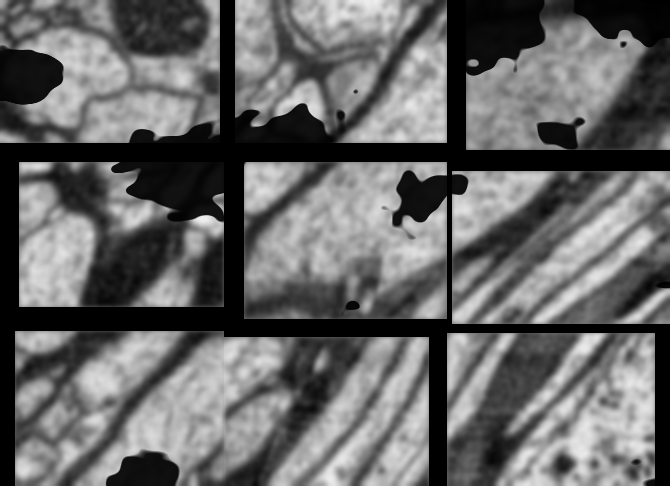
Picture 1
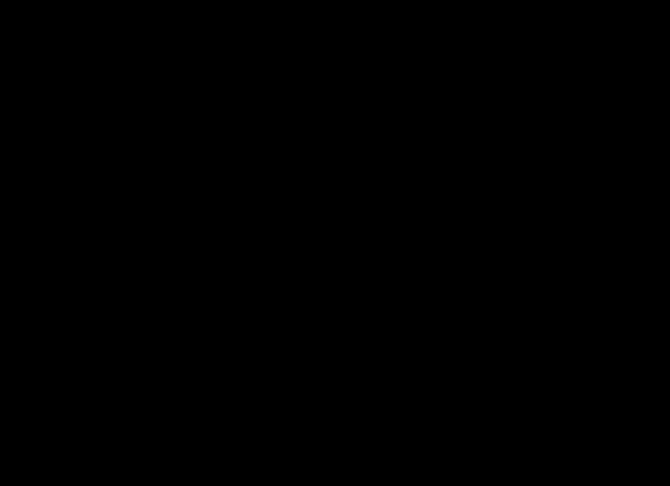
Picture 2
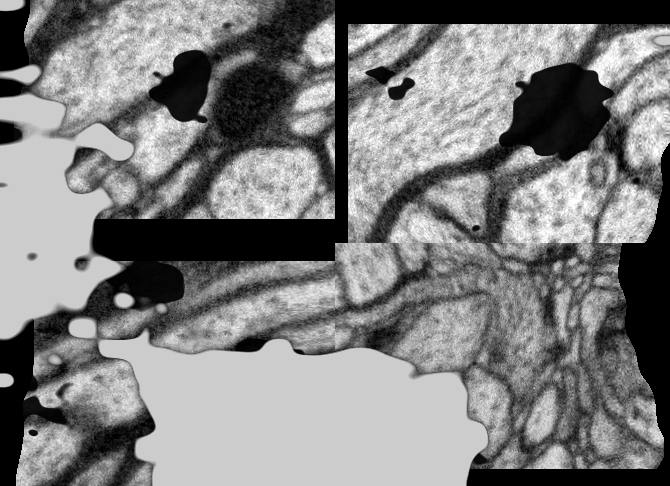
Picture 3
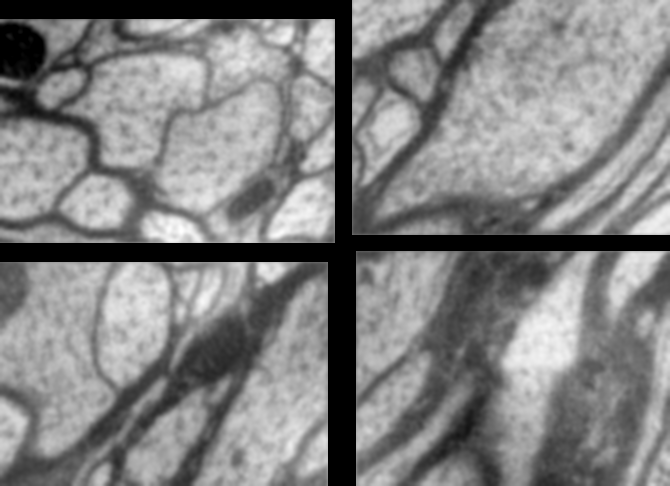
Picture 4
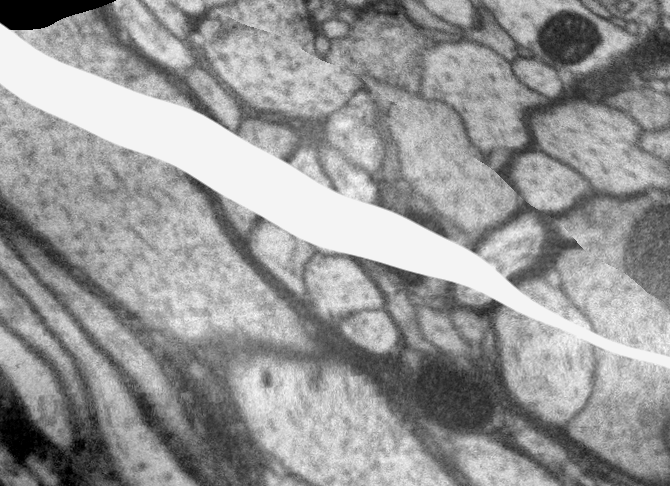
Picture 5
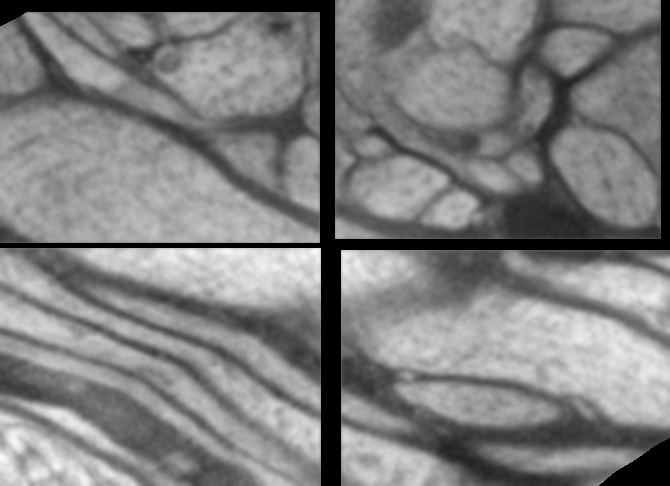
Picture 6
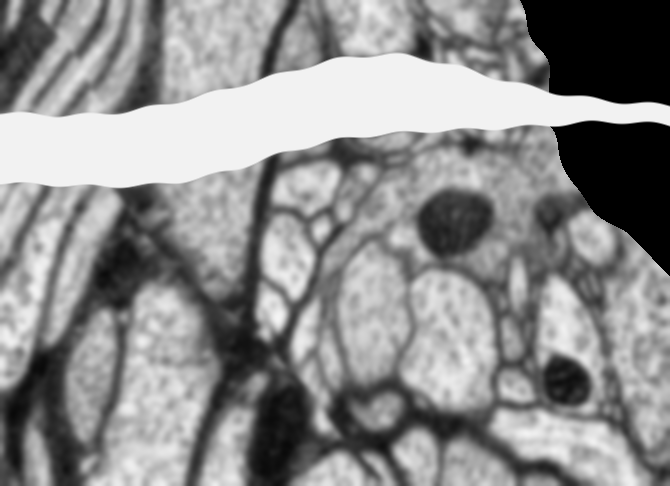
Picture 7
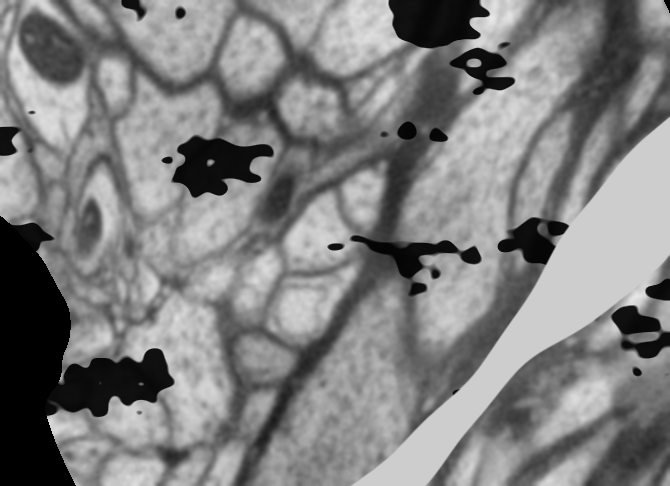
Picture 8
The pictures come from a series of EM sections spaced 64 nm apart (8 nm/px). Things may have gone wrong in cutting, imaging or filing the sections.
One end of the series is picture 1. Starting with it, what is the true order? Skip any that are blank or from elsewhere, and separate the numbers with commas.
1, 7, 6, 3, 5, 4, 8

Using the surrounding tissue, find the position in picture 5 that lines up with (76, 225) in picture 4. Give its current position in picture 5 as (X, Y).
(569, 200)

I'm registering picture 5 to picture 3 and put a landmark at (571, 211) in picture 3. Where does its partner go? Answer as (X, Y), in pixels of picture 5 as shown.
(254, 54)

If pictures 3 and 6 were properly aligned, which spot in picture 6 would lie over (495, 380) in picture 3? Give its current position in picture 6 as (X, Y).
(423, 5)

